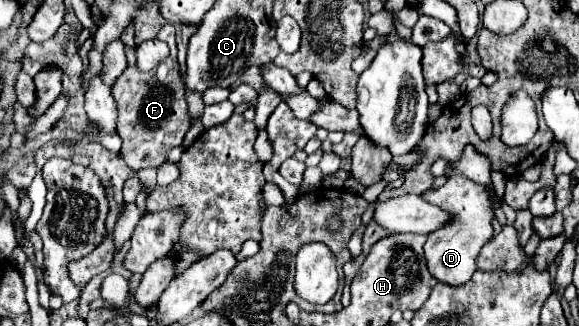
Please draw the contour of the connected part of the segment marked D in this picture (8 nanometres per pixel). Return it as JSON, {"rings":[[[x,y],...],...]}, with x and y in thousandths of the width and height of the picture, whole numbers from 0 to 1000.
{"rings":[[[781,537],[760,580],[753,580],[753,586],[743,580],[729,604],[781,653],[781,678],[774,690],[767,690],[763,702],[743,715],[739,739],[732,752],[732,788],[739,807],[743,844],[753,850],[753,862],[781,874],[781,880],[808,868],[815,837],[822,831],[822,788],[826,788],[832,752],[853,715],[850,709],[853,586],[839,586],[839,574],[805,549],[798,537]]]}

